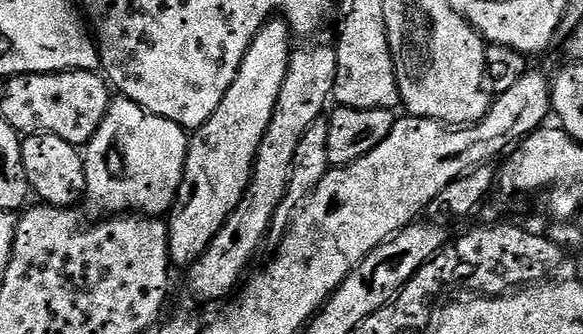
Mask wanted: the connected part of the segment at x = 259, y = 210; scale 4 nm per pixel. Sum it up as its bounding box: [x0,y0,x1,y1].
[189,43,338,301]

